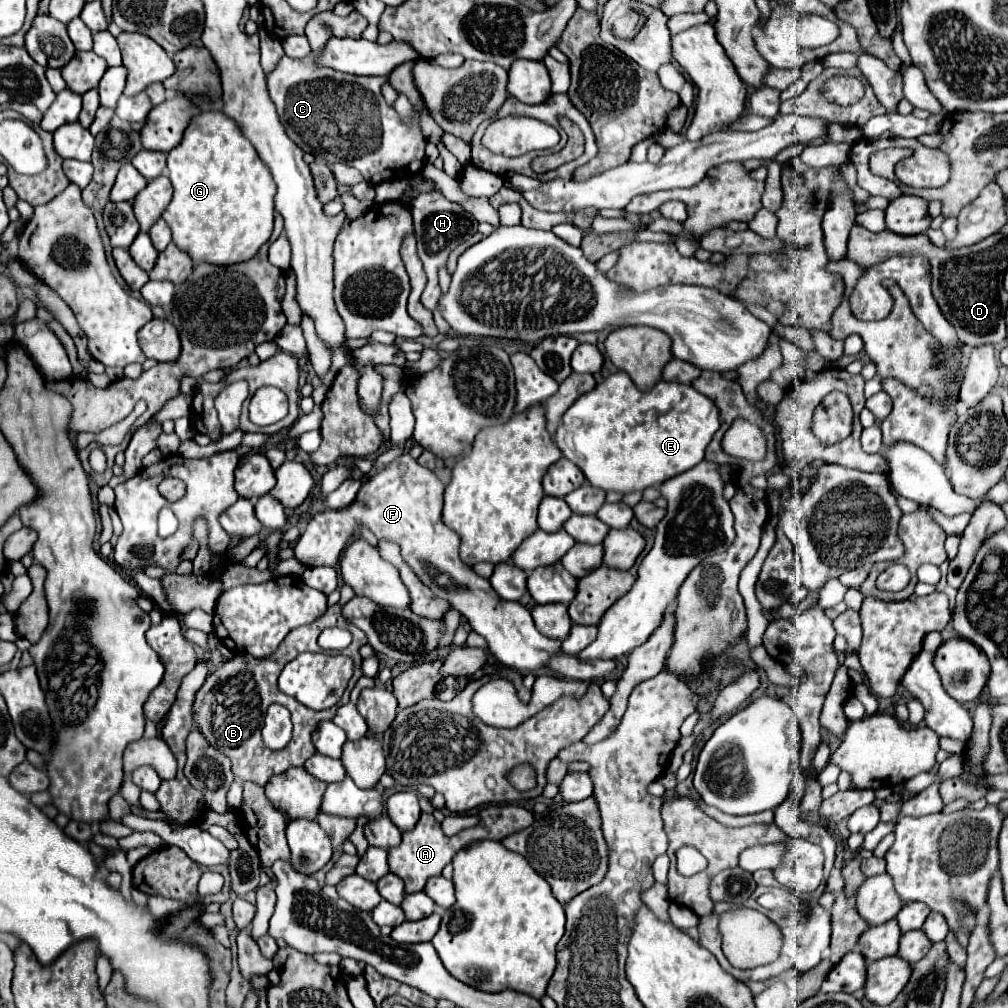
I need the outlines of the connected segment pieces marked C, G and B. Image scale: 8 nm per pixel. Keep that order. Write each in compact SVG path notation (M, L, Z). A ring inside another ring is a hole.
M332 10L314 14L310 22L306 24L306 38L310 42L312 52L302 60L292 60L284 56L276 70L268 76L268 92L276 106L278 116L282 118L282 124L286 126L286 134L294 144L298 144L304 152L324 156L328 162L344 162L348 166L354 166L368 184L386 182L390 178L412 178L416 176L424 166L424 146L426 138L422 136L422 130L418 126L418 118L414 118L412 126L404 124L394 108L386 106L382 98L382 84L386 78L382 76L354 76L354 74L342 74L324 66L318 66L316 56L322 54L322 46L336 36L336 38L360 38L364 28L368 26L368 20L360 12L350 12L348 16L336 16Z
M202 112L194 116L182 142L167 154L167 169L168 178L174 186L174 196L162 218L172 230L172 242L194 262L218 266L246 262L260 250L262 244L268 242L274 222L274 180L250 140L232 118L222 112Z
M344 586L340 590L342 598L338 604L330 606L318 620L314 620L312 624L306 624L306 626L300 626L300 628L294 628L284 640L278 646L278 650L268 656L268 658L254 658L254 656L232 656L228 662L224 662L218 670L214 670L206 682L202 684L202 690L198 690L196 694L196 700L194 700L194 724L198 726L198 730L202 732L202 736L214 746L218 748L222 754L226 754L226 758L232 760L232 772L238 780L242 782L254 782L258 786L266 786L266 782L276 776L276 774L282 774L286 772L288 768L294 768L294 766L304 766L304 762L316 754L316 748L312 744L312 732L316 730L318 722L320 720L332 720L338 707L347 704L350 701L350 693L354 688L356 682L363 675L361 664L363 659L358 654L358 648L362 644L366 644L366 634L358 628L354 628L352 624L348 624L340 610L342 606L354 596L354 590L350 586ZM324 628L346 628L352 632L352 644L342 650L340 654L346 654L350 656L354 661L354 674L348 682L346 688L346 694L344 698L340 700L334 708L328 708L328 710L322 710L322 712L316 712L316 710L310 710L306 708L304 704L300 704L298 700L282 694L278 690L278 676L284 668L286 662L290 662L292 658L296 658L300 652L322 652L322 648L318 646L318 636ZM270 704L282 704L290 710L292 714L292 720L294 720L294 732L292 732L292 740L288 742L286 748L282 750L270 750L264 746L262 742L262 736L260 736L260 730L262 730L262 722L264 722L264 716L266 716L266 710Z

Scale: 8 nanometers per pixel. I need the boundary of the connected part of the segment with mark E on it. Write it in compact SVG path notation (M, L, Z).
M626 372L610 374L594 390L582 394L574 406L562 416L562 424L554 436L562 454L572 460L588 478L588 482L604 492L642 492L648 486L660 486L668 478L674 478L698 462L704 460L704 450L712 436L720 428L718 408L704 394L692 386L660 380L652 390L642 392L634 386Z

